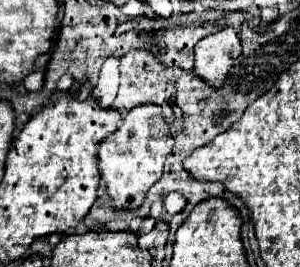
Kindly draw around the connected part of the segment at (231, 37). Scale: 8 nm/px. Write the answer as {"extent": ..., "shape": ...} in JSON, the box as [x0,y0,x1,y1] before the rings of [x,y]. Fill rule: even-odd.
{"extent":[194,29,242,89],"shape":[[[222,29],[204,37],[196,45],[196,63],[194,71],[200,79],[206,79],[208,85],[220,89],[228,77],[230,67],[240,57],[242,47],[238,33],[234,29]]]}

